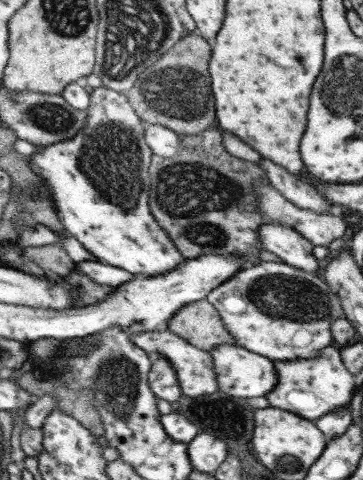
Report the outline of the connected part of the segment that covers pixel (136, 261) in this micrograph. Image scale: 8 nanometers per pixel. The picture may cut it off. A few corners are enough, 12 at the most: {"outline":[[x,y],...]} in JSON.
{"outline":[[121,91],[38,148],[69,236],[142,277],[188,259],[149,205],[154,152]]}

